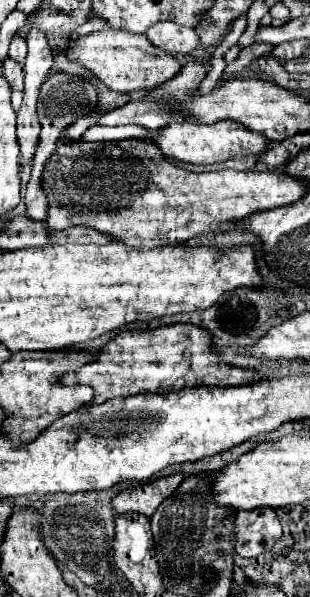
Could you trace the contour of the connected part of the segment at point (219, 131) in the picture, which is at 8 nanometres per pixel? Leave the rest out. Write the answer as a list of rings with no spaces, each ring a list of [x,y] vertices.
[[[224,120],[224,122],[216,122],[216,124],[170,122],[152,134],[152,142],[160,148],[160,152],[166,160],[186,162],[186,164],[216,164],[216,162],[224,162],[230,156],[236,156],[242,150],[260,154],[266,150],[268,140],[266,140],[266,136],[256,136],[256,132],[244,130],[244,126],[236,124],[234,120]]]

